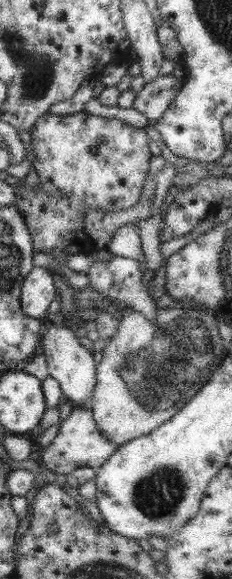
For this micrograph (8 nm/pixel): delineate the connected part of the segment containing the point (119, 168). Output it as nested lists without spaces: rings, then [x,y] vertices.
[[[86,110],[64,116],[46,114],[40,117],[32,132],[36,147],[34,169],[40,187],[33,192],[25,187],[24,180],[16,185],[16,207],[23,213],[35,241],[36,252],[50,253],[66,265],[70,255],[87,253],[93,249],[91,242],[83,239],[86,211],[117,212],[136,207],[142,201],[142,189],[150,171],[150,161],[155,157],[150,151],[150,135],[127,121],[92,115]]]

